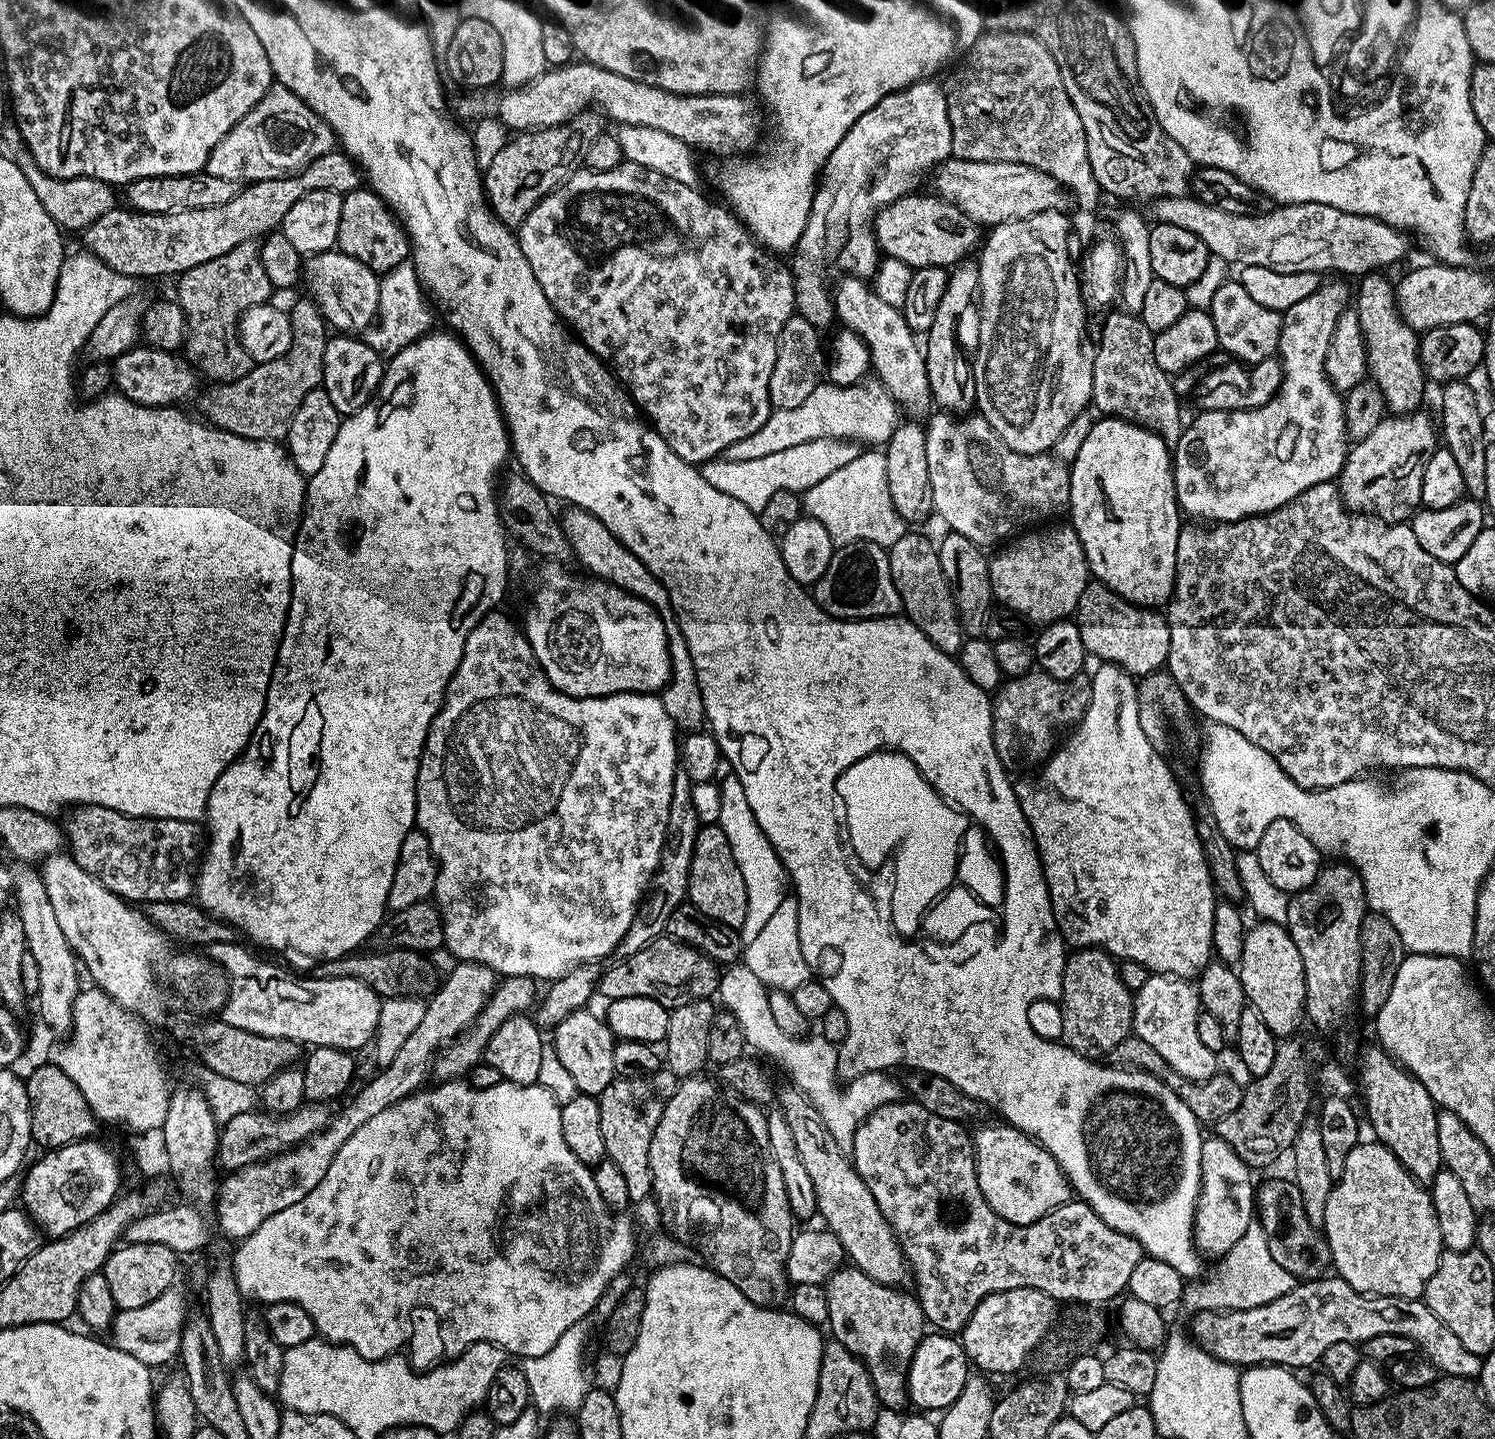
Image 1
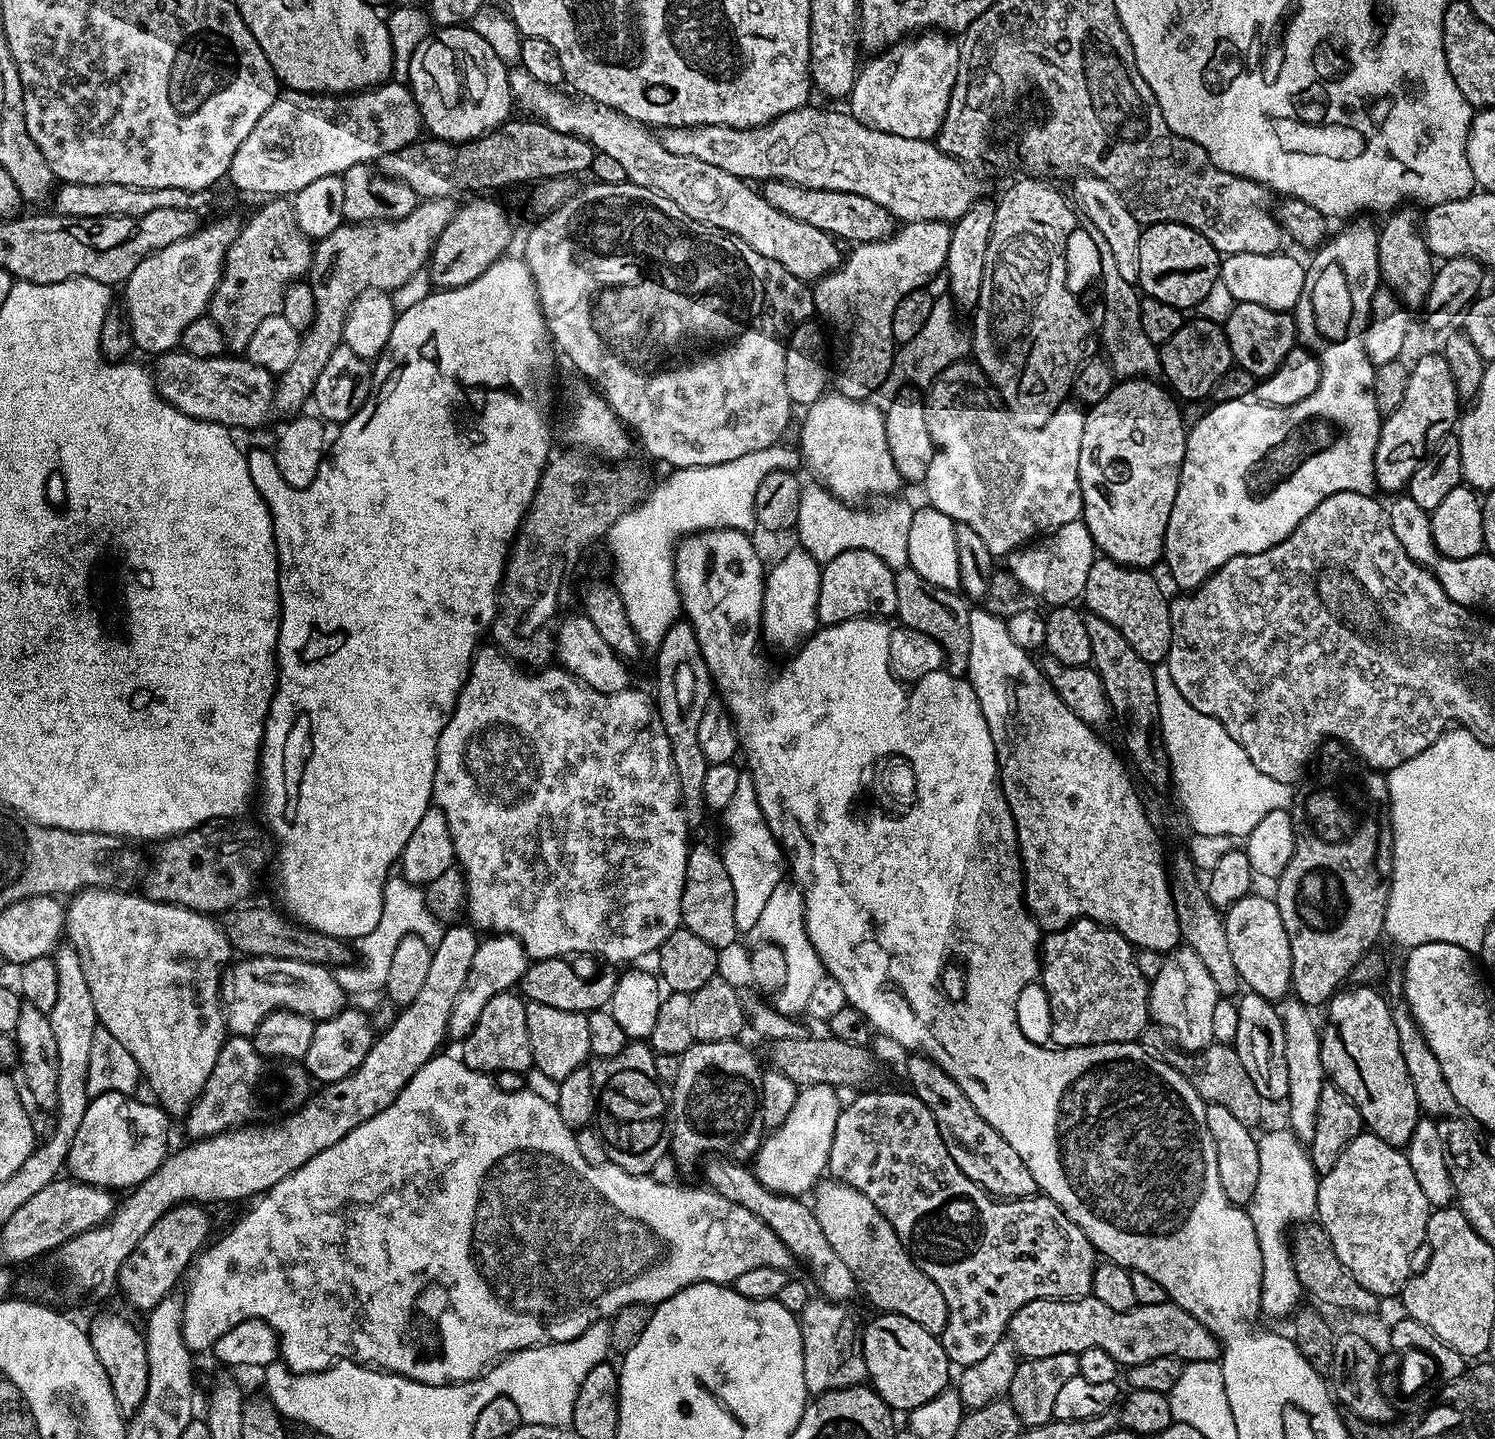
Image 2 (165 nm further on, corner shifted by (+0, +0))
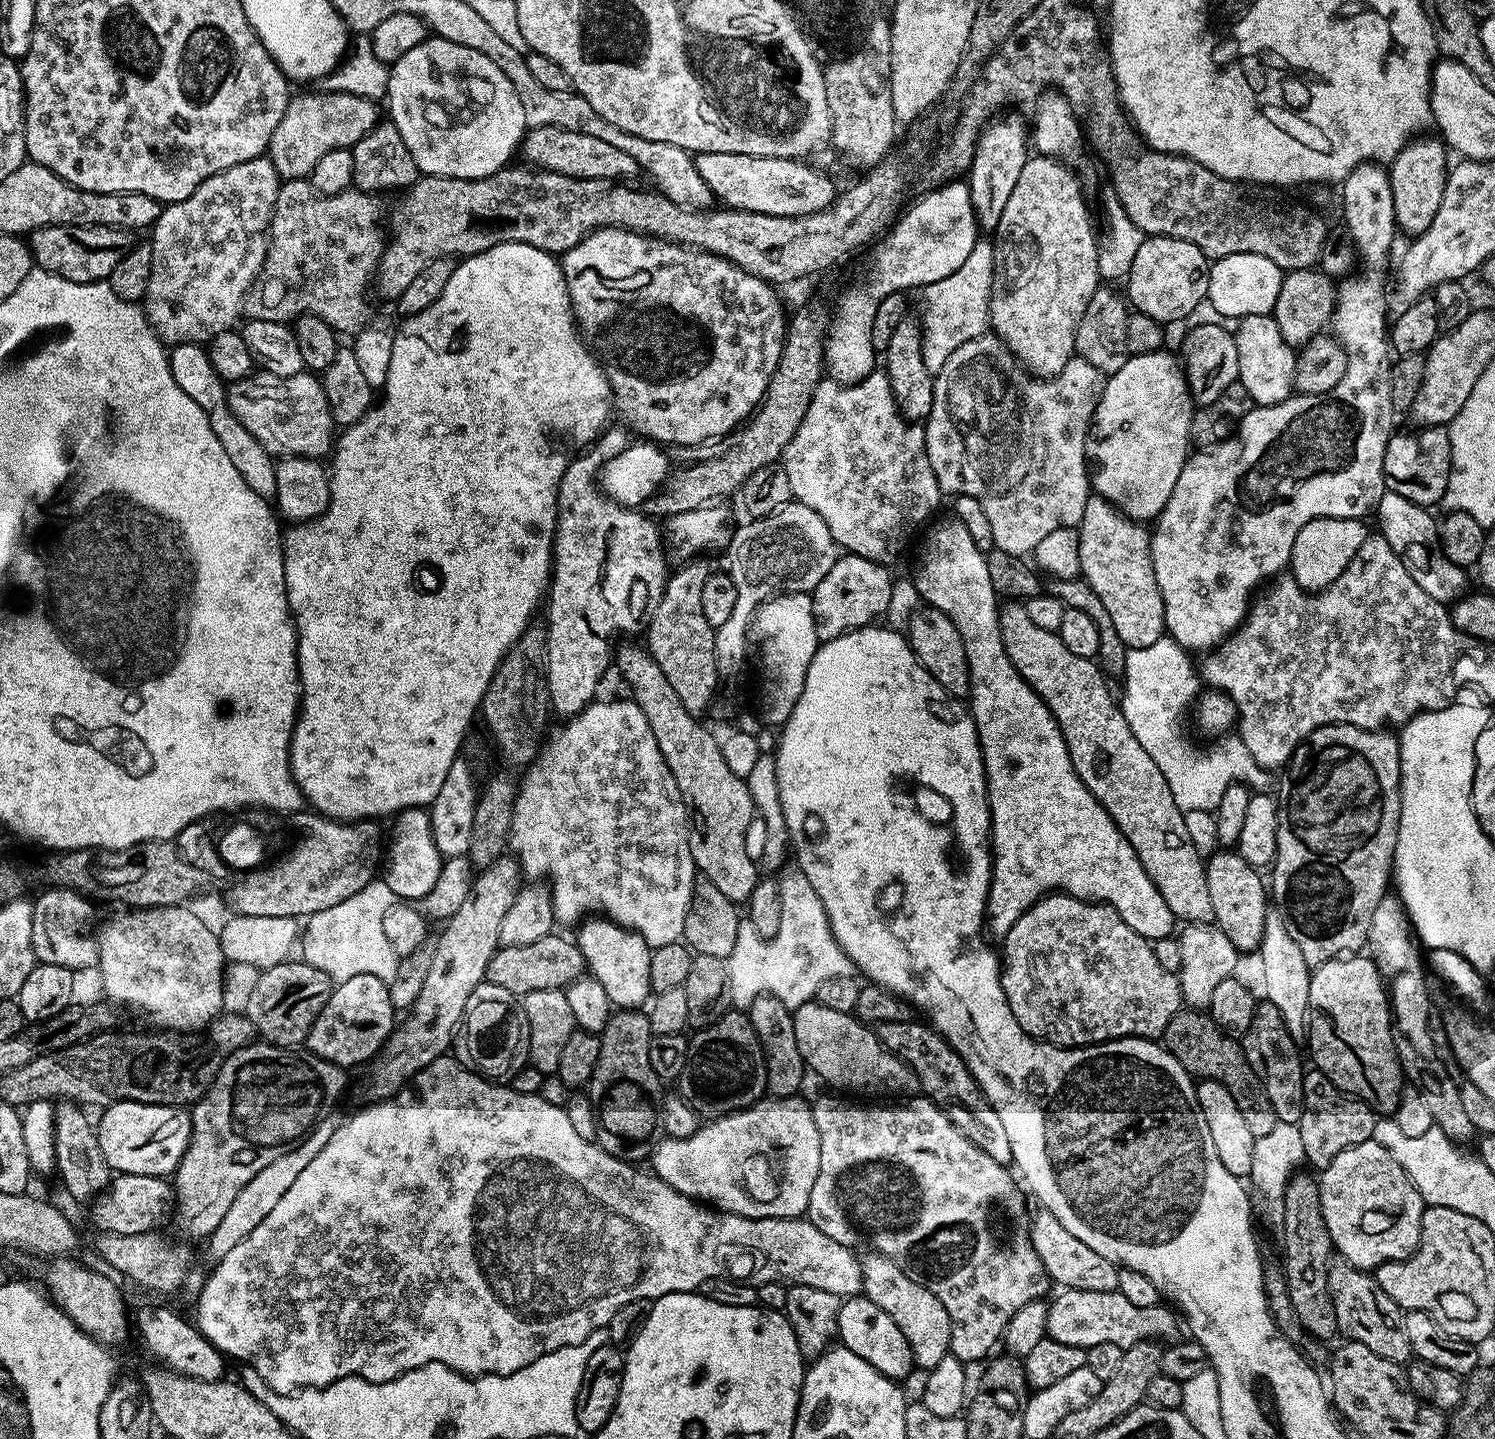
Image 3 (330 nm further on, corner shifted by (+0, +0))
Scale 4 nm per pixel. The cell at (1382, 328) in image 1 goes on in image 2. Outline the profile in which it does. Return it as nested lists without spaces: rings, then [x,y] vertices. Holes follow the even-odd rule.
[[[1412,206],[1395,209],[1387,217],[1389,220],[1384,225],[1379,225],[1376,237],[1380,279],[1399,296],[1401,304],[1412,310],[1423,305],[1434,275],[1434,257],[1424,241],[1421,213],[1419,211],[1416,213],[1415,210],[1417,211]]]

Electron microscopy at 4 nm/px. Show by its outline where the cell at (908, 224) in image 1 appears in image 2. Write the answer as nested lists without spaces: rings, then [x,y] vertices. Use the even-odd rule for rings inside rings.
[[[766,180],[762,184],[762,195],[770,206],[774,206],[774,210],[782,210],[782,214],[798,218],[798,222],[818,226],[818,230],[837,241],[849,240],[849,245],[852,246],[887,240],[898,228],[895,216],[878,206],[878,202],[862,198],[862,194],[846,194],[842,190],[814,190],[781,180]]]

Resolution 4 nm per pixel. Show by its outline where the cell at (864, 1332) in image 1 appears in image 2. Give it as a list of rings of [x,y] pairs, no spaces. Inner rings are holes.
[[[712,1158],[703,1165],[704,1176],[707,1187],[712,1191],[722,1194],[731,1204],[746,1206],[754,1218],[762,1218],[770,1230],[788,1249],[793,1257],[798,1258],[812,1271],[812,1276],[816,1279],[816,1288],[821,1297],[825,1300],[839,1300],[841,1302],[851,1301],[852,1295],[857,1295],[858,1285],[854,1274],[846,1267],[846,1262],[834,1254],[830,1242],[826,1242],[826,1234],[822,1234],[822,1226],[818,1226],[813,1205],[811,1203],[803,1204],[803,1199],[795,1196],[781,1196],[774,1193],[760,1184],[751,1171],[748,1172],[743,1163],[737,1162],[731,1158]]]

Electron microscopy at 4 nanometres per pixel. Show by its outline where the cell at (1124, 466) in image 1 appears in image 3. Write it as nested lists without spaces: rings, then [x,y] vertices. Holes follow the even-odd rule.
[[[1168,350],[1151,352],[1150,354],[1129,355],[1126,366],[1107,377],[1102,390],[1102,398],[1098,402],[1096,412],[1092,416],[1092,430],[1088,434],[1088,462],[1090,465],[1090,484],[1095,495],[1103,497],[1119,508],[1125,516],[1141,522],[1155,521],[1160,511],[1170,502],[1170,494],[1174,494],[1174,486],[1178,482],[1178,474],[1182,474],[1182,466],[1187,462],[1190,455],[1190,441],[1192,439],[1192,413],[1194,401],[1188,390],[1188,380],[1184,377],[1184,366],[1179,359],[1176,360],[1168,353]]]

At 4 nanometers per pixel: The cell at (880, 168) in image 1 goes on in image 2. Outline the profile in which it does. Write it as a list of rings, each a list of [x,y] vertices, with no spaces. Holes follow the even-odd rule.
[[[925,30],[911,38],[905,38],[897,44],[885,47],[879,54],[871,57],[868,65],[861,67],[856,74],[850,97],[850,115],[868,128],[882,130],[886,134],[898,134],[902,138],[932,140],[940,132],[946,118],[950,102],[950,90],[958,74],[960,45],[951,35],[939,30]]]

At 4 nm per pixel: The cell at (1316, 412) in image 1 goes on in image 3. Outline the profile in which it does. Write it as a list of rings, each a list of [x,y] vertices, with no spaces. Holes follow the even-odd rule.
[[[1367,160],[1365,164],[1354,166],[1354,170],[1350,170],[1350,174],[1338,188],[1340,204],[1344,207],[1345,226],[1343,225],[1343,227],[1346,229],[1347,235],[1351,236],[1352,243],[1356,245],[1359,259],[1362,264],[1364,260],[1365,268],[1365,272],[1361,276],[1349,274],[1343,277],[1336,289],[1336,311],[1332,313],[1330,328],[1348,354],[1348,366],[1346,374],[1342,374],[1342,382],[1338,382],[1338,386],[1334,386],[1334,390],[1330,390],[1326,394],[1318,394],[1317,396],[1293,394],[1274,406],[1254,406],[1246,414],[1246,418],[1242,418],[1239,428],[1233,432],[1229,440],[1223,440],[1221,444],[1215,444],[1212,448],[1193,451],[1182,466],[1182,474],[1178,474],[1178,482],[1174,486],[1174,494],[1170,494],[1170,502],[1166,502],[1166,506],[1154,521],[1156,529],[1153,527],[1150,532],[1152,565],[1154,566],[1154,578],[1158,578],[1158,590],[1162,594],[1162,602],[1164,603],[1164,627],[1173,642],[1181,644],[1189,653],[1207,653],[1217,644],[1224,643],[1235,632],[1237,626],[1244,621],[1244,615],[1248,613],[1257,589],[1265,582],[1281,575],[1289,567],[1288,559],[1294,550],[1294,538],[1298,538],[1298,530],[1302,530],[1302,526],[1306,526],[1306,522],[1323,516],[1326,518],[1364,518],[1367,517],[1367,512],[1369,515],[1384,497],[1386,491],[1384,487],[1384,455],[1388,440],[1394,435],[1394,427],[1392,428],[1394,413],[1390,402],[1392,370],[1390,359],[1388,360],[1388,352],[1390,356],[1390,313],[1386,284],[1384,288],[1384,267],[1388,264],[1388,247],[1391,246],[1392,239],[1398,236],[1396,219],[1394,218],[1394,194],[1390,190],[1388,174],[1389,169],[1383,163]]]

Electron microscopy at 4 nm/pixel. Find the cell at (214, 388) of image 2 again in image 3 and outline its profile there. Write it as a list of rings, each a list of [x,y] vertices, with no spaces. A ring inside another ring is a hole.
[[[256,370],[246,378],[231,381],[227,390],[228,409],[262,442],[269,456],[309,456],[311,460],[320,460],[333,451],[338,425],[332,418],[323,383],[313,373],[305,370],[279,376]]]

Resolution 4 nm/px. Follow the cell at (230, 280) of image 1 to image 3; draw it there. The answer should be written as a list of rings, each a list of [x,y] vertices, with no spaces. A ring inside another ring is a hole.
[[[307,179],[284,180],[278,190],[278,198],[274,202],[272,211],[272,225],[268,228],[268,253],[264,259],[264,269],[256,277],[256,283],[248,291],[248,298],[244,301],[244,312],[253,320],[283,320],[285,322],[295,321],[298,316],[305,316],[307,312],[320,316],[338,334],[355,334],[369,323],[372,316],[372,308],[368,305],[368,288],[373,287],[376,268],[380,265],[380,259],[386,247],[386,232],[380,229],[380,200],[379,195],[371,192],[361,192],[359,188],[353,186],[344,192],[339,192],[333,196],[322,196],[312,189],[311,183]]]

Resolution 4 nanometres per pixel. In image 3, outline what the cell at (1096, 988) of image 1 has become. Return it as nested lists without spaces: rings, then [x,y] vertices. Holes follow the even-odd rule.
[[[1055,891],[1040,897],[1002,938],[1000,985],[1022,1030],[1033,1040],[1062,1048],[1079,1048],[1121,1040],[1124,1036],[1163,1037],[1170,1018],[1181,1011],[1180,978],[1154,958],[1150,941],[1140,936],[1108,904],[1080,900]]]

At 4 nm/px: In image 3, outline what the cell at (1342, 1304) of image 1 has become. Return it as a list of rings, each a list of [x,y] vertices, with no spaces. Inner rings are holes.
[[[1065,1288],[1059,1294],[1061,1296],[1056,1301],[1048,1304],[1048,1317],[1045,1324],[1047,1339],[1054,1342],[1066,1342],[1068,1346],[1086,1349],[1098,1346],[1102,1342],[1114,1342],[1118,1347],[1125,1349],[1143,1340],[1168,1342],[1175,1337],[1172,1335],[1176,1332],[1177,1313],[1171,1307],[1160,1304],[1133,1306],[1117,1291]]]

